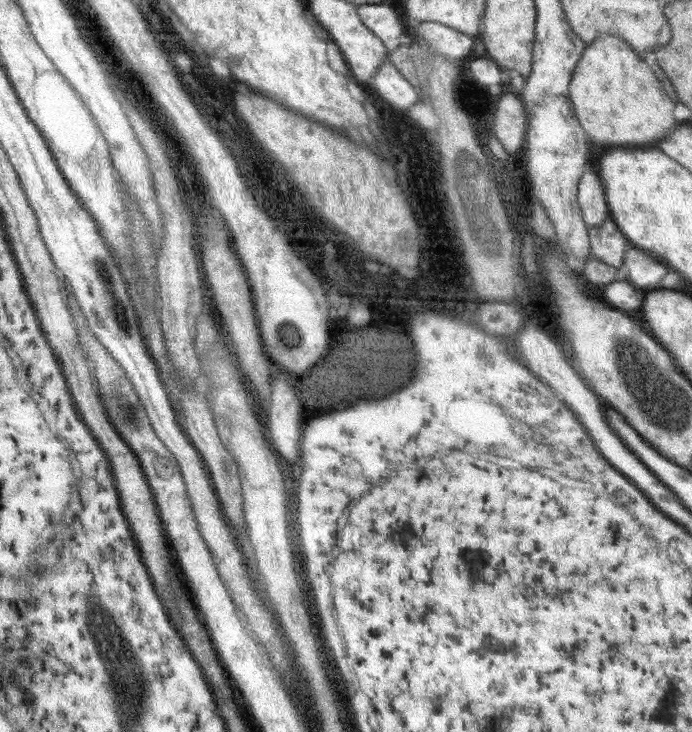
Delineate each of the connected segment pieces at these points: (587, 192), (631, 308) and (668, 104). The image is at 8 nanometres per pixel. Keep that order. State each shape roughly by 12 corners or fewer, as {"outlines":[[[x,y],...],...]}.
{"outlines":[[[597,171],[586,172],[577,201],[588,227],[610,216]],[[622,278],[604,285],[604,300],[640,312],[646,293]],[[618,35],[587,45],[569,97],[594,144],[658,146],[674,102]]]}

